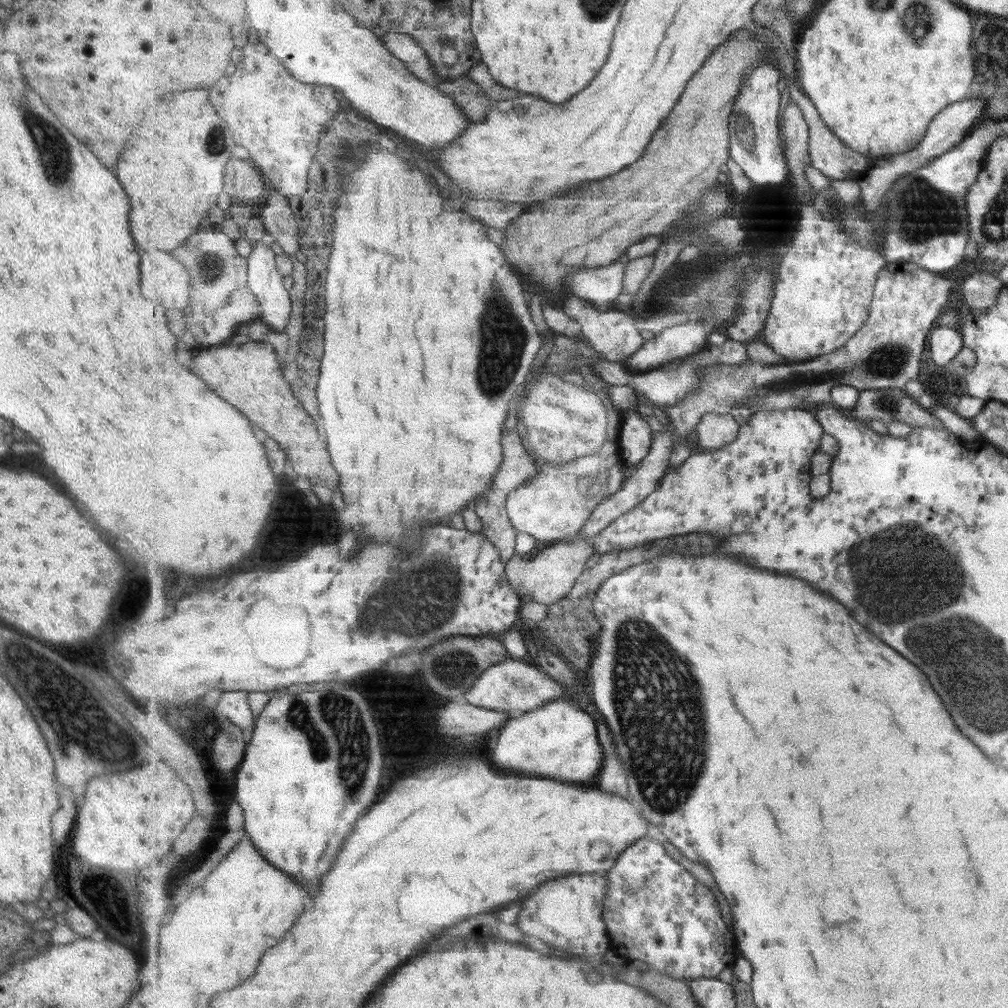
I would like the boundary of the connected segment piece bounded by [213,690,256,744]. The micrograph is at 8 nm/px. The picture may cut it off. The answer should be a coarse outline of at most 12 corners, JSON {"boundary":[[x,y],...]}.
{"boundary":[[247,691],[225,692],[213,711],[241,727],[247,744],[256,722]]}

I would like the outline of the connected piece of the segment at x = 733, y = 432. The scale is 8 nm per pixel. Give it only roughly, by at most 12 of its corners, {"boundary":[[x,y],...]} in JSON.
{"boundary":[[709,412],[696,428],[698,444],[714,452],[737,439],[731,413]]}

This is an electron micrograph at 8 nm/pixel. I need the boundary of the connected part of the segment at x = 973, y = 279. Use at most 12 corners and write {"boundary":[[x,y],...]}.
{"boundary":[[975,272],[964,279],[958,296],[982,312],[996,302],[1002,284]]}

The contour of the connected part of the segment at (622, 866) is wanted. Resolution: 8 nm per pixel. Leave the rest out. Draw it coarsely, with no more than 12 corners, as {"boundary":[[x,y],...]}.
{"boundary":[[634,842],[606,877],[612,951],[679,980],[738,959],[713,892]]}

